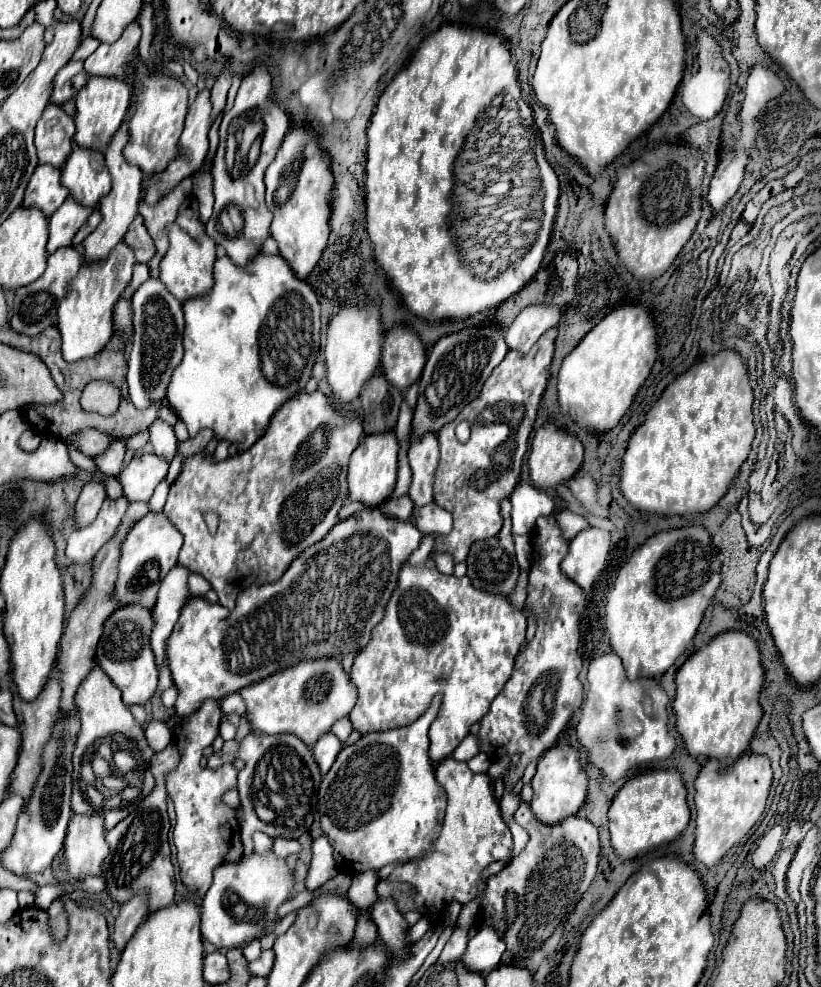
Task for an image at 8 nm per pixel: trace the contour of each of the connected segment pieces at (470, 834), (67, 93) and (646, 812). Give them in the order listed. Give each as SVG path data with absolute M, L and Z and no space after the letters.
M446 757L436 767L436 779L448 795L448 809L440 837L434 841L436 845L430 855L398 865L390 873L388 881L406 883L414 889L414 895L398 897L396 905L400 913L416 911L434 921L442 921L452 901L464 905L478 895L482 871L490 863L510 859L512 833L500 815L500 807L494 799L486 773L474 773L470 771L468 763L460 763L454 757Z
M68 61L54 77L52 81L52 97L50 101L56 105L64 105L66 101L70 101L78 89L86 83L88 75L84 73L82 61Z
M660 769L646 771L628 779L626 785L614 797L608 811L608 819L612 847L622 859L634 859L646 851L674 841L690 821L686 789L680 773L674 769Z

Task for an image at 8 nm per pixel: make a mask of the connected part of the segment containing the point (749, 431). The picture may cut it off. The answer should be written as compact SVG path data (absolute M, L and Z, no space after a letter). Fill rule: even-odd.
M720 351L692 365L664 389L660 399L648 411L646 421L628 441L620 475L620 491L626 501L638 511L658 515L710 511L726 495L730 483L740 471L740 465L750 453L750 445L754 441L752 399L746 359L736 351Z

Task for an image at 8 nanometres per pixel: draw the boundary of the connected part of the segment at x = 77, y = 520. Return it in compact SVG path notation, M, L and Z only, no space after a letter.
M98 481L86 483L82 487L82 493L74 507L74 525L80 529L80 527L86 527L88 523L92 523L96 519L104 499L106 499L106 489L102 483L98 483Z

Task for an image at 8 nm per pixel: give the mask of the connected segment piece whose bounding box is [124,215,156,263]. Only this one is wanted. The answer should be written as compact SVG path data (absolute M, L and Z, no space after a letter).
M138 215L134 217L134 221L128 227L128 231L124 235L124 243L130 245L130 249L134 249L136 261L140 261L140 263L148 263L156 253L154 241L144 227L144 219L140 219Z

